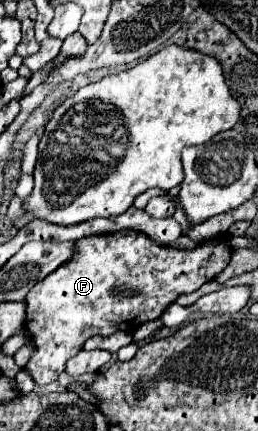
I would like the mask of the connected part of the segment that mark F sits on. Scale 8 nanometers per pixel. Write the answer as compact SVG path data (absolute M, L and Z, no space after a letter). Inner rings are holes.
M133 229L79 239L73 259L59 265L43 283L37 283L25 299L25 327L37 347L25 369L37 385L47 385L63 373L67 359L77 355L89 337L135 331L145 321L161 317L179 295L197 291L229 265L233 249L227 239L229 235L219 235L193 249L161 245ZM127 291L135 295L125 295Z

